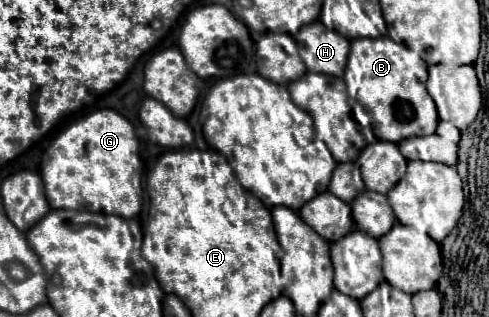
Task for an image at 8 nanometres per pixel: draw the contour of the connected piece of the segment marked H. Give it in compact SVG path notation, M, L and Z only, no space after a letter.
M314 21L302 27L294 39L308 71L334 77L344 75L346 59L350 53L350 41L344 35L326 29L320 21Z

